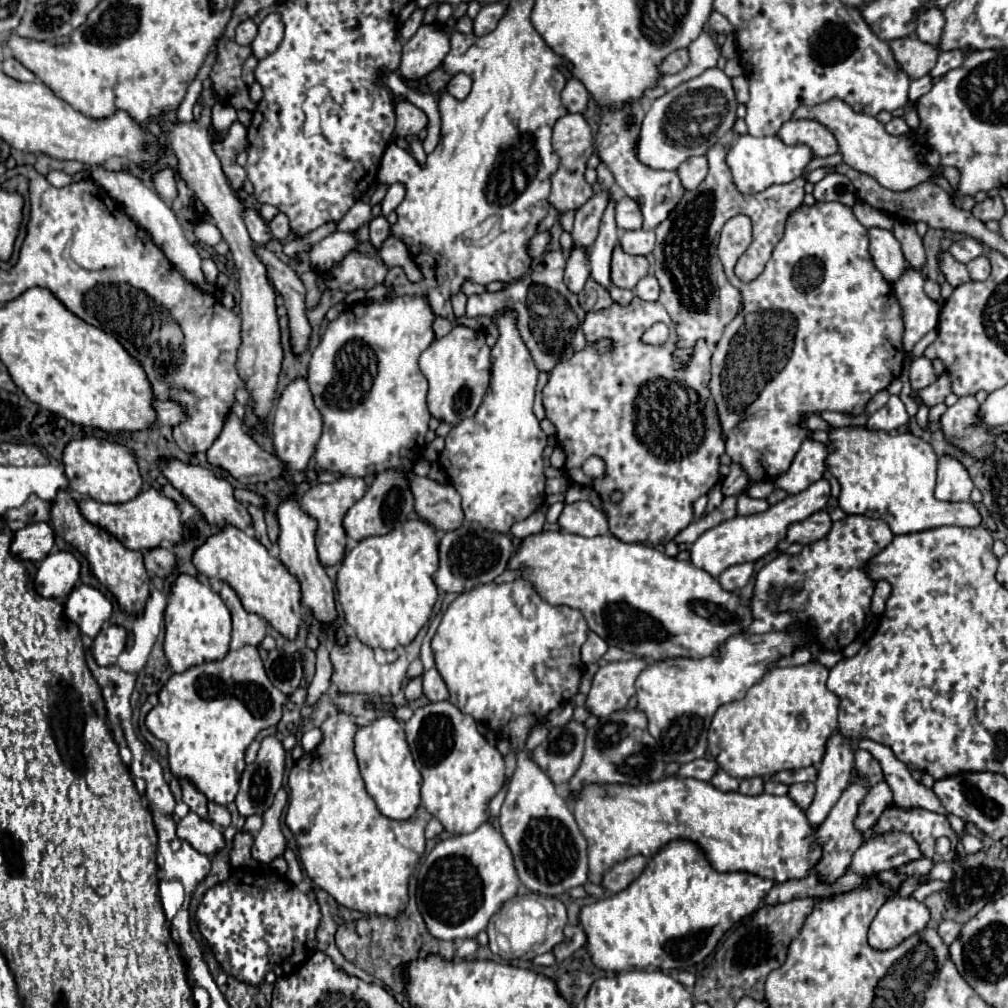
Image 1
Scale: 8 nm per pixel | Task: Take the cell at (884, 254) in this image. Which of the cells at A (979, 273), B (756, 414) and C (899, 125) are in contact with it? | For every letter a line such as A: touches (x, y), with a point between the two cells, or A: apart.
A: apart
B: touches (873, 261)
C: apart

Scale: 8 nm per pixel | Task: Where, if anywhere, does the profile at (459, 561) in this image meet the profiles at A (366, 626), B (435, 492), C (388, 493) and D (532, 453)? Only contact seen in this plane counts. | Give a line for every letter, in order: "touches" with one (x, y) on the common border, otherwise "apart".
A: touches (438, 566)
B: touches (456, 527)
C: apart
D: touches (486, 528)

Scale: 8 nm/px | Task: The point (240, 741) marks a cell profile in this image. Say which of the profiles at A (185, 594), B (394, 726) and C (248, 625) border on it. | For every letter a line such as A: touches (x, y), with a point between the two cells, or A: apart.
A: touches (200, 663)
B: apart
C: touches (243, 646)

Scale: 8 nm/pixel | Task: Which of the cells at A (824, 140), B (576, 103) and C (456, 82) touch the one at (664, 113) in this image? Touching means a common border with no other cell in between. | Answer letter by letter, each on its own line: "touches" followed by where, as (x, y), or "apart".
A: apart
B: apart
C: apart

